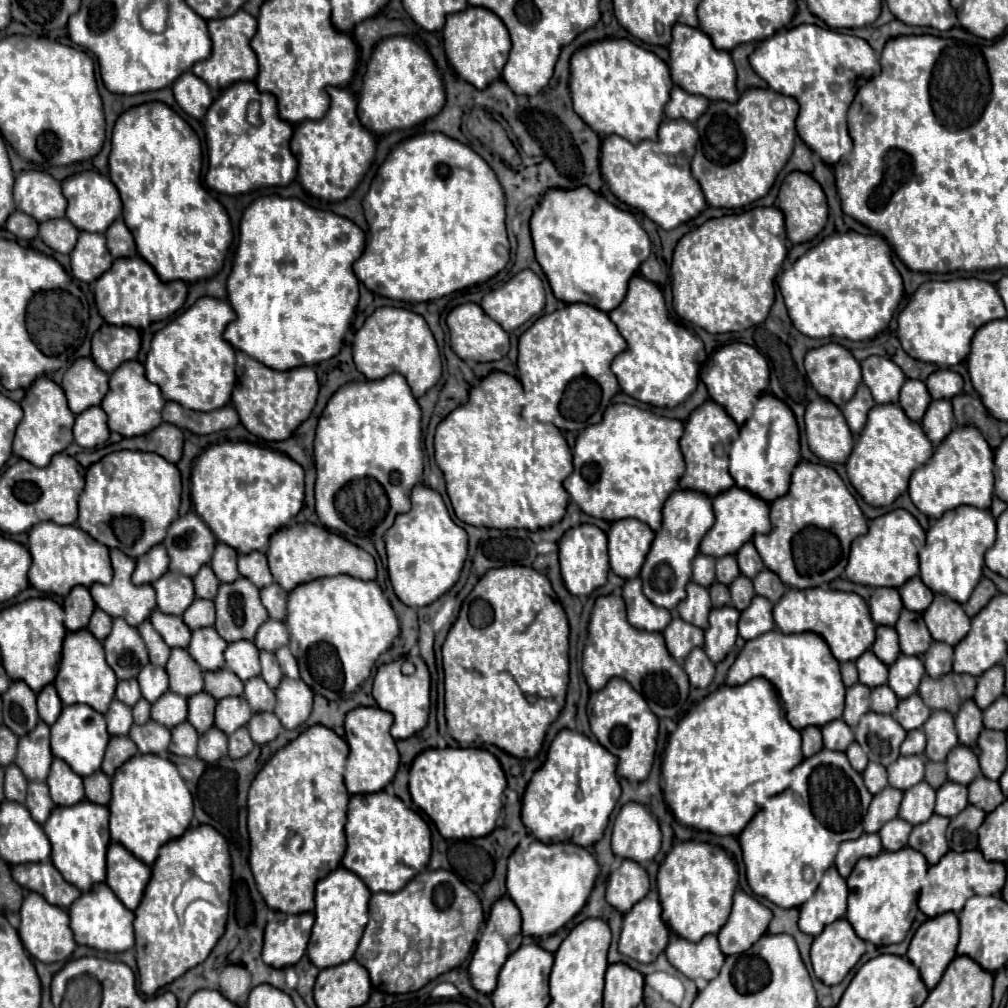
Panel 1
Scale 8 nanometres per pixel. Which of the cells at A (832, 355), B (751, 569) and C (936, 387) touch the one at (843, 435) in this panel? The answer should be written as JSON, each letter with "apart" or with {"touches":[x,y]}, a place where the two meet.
{"A":{"touches":[830,402]},"B":"apart","C":"apart"}

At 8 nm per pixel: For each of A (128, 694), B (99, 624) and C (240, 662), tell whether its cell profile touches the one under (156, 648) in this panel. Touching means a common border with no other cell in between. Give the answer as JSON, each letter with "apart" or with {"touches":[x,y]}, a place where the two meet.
{"A":"apart","B":"apart","C":"apart"}

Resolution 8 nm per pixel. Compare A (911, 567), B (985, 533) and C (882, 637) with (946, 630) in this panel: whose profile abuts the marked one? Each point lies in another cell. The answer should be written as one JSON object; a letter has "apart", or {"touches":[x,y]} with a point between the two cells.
{"A":"apart","B":{"touches":[949,598]},"C":"apart"}

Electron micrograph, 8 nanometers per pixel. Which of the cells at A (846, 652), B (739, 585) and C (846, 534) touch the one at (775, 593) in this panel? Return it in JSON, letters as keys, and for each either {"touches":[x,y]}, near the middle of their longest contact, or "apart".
{"A":{"touches":[781,596]},"B":{"touches":[753,587]},"C":{"touches":[777,576]}}

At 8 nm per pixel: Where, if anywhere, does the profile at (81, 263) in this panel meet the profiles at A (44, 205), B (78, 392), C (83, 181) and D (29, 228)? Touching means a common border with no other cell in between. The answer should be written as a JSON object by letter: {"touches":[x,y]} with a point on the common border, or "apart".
{"A":"apart","B":"apart","C":{"touches":[92,232]},"D":"apart"}

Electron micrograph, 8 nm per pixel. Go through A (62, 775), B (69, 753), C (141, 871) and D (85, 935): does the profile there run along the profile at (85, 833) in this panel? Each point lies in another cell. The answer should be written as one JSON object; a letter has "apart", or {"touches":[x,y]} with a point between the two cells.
{"A":{"touches":[71,804]},"B":"apart","C":{"touches":[106,862]},"D":{"touches":[92,887]}}

